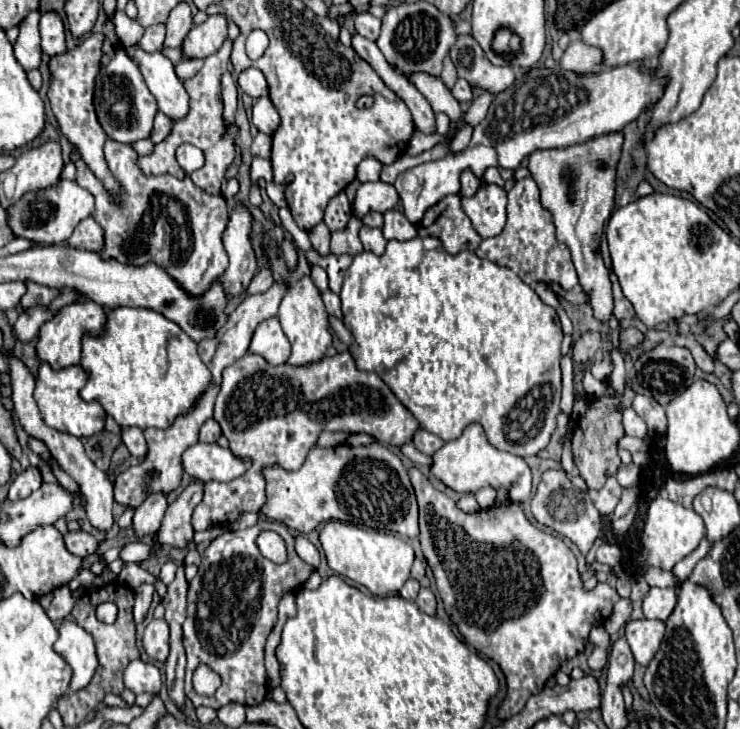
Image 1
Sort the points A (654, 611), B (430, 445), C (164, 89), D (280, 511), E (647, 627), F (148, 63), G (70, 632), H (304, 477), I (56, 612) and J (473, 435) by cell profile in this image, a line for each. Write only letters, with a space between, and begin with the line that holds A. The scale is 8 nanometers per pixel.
A
B
C F
D H
E
G
I
J

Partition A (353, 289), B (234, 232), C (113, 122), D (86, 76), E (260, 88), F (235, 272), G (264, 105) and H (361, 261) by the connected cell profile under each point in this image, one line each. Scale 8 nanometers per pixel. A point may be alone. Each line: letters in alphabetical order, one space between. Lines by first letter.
A H
B F
C
D
E
G

